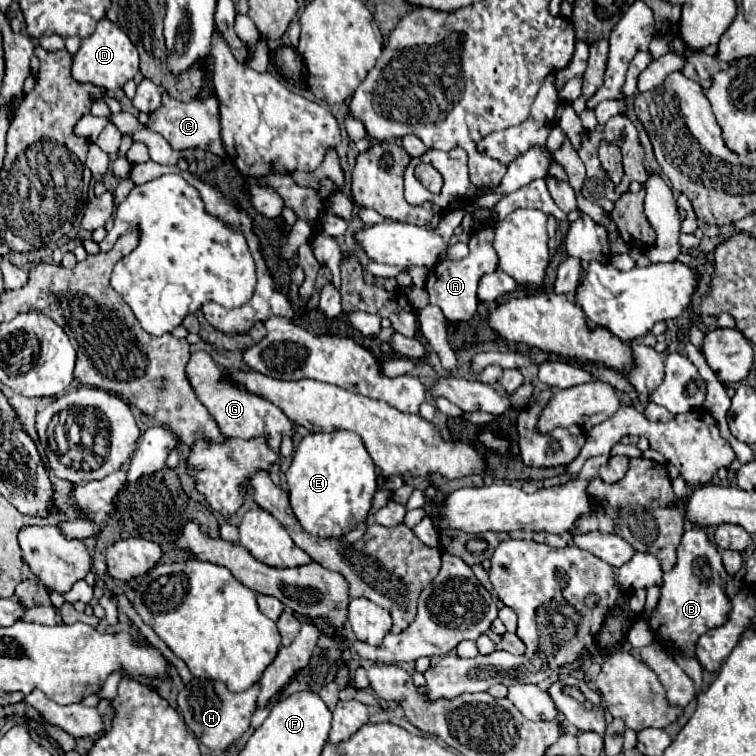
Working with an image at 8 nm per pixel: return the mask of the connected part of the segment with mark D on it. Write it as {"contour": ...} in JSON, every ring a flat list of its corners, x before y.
{"contour":[[106,17,98,21,94,33,82,39,78,53,74,55,72,63,72,77,80,83,94,83,98,87,106,87,106,91,120,89,128,79,138,73,138,49,130,41,130,37]]}

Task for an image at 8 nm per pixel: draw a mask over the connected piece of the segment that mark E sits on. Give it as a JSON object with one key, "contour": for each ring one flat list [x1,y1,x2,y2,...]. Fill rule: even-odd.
{"contour":[[354,431,310,433,300,439,294,461,286,471,290,505,300,525,316,537,346,535,354,523,364,521,376,493,376,465,362,437],[322,521,332,525,318,525]]}

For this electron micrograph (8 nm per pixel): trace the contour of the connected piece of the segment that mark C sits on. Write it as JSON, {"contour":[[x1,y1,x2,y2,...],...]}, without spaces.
{"contour":[[168,93,162,95,162,105,150,113,150,121,146,123,152,131,160,133,174,149,184,151,184,149,204,149,210,151,218,157,224,157,224,145,220,139,220,103,216,95,210,95,208,99,192,99,190,103,182,103,176,99,170,99]]}

